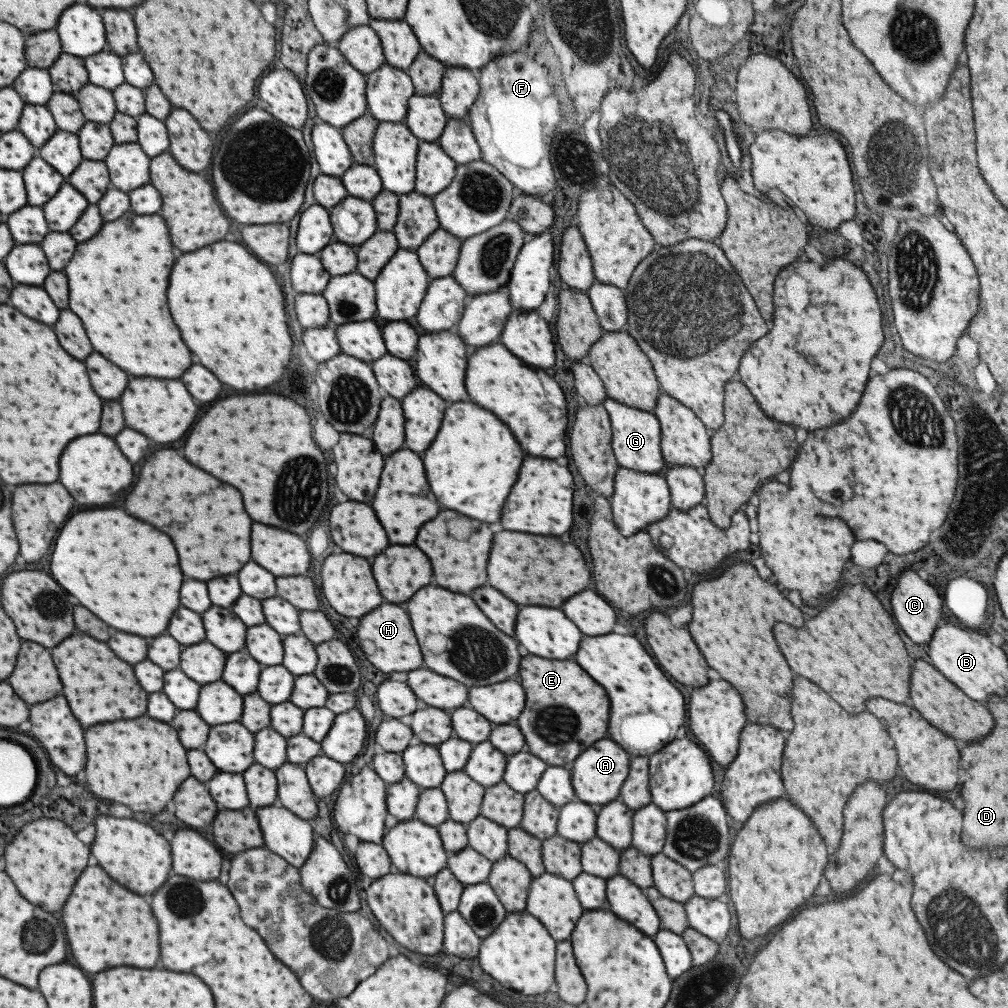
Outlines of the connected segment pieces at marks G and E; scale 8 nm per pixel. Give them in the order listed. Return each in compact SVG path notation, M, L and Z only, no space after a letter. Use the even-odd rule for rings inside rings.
M609 397L603 399L602 405L608 414L611 428L611 448L617 466L645 473L661 473L667 464L660 452L661 430L655 415L649 411L629 407Z
M523 656L519 662L521 686L525 690L525 708L515 724L524 736L525 750L548 766L561 766L571 760L595 740L601 740L607 730L609 700L605 690L589 678L571 660L545 660L539 656ZM561 706L561 712L543 712L545 708ZM555 726L555 728L543 728ZM561 726L561 728L557 728Z

